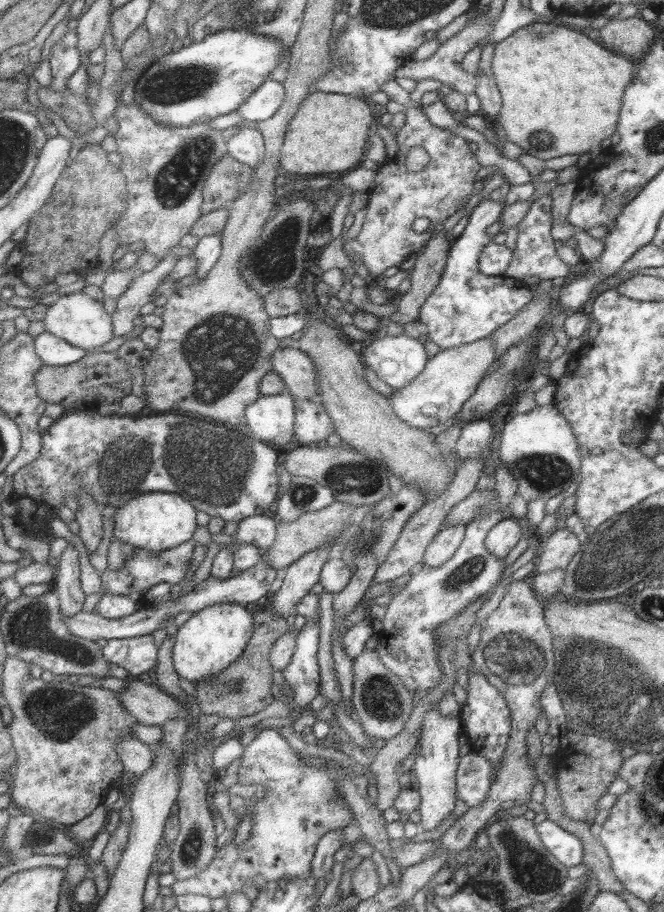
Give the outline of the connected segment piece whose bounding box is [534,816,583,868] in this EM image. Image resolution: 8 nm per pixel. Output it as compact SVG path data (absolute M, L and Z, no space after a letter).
M544 816L535 821L542 845L567 868L582 863L582 842L573 833L567 832L556 822Z

